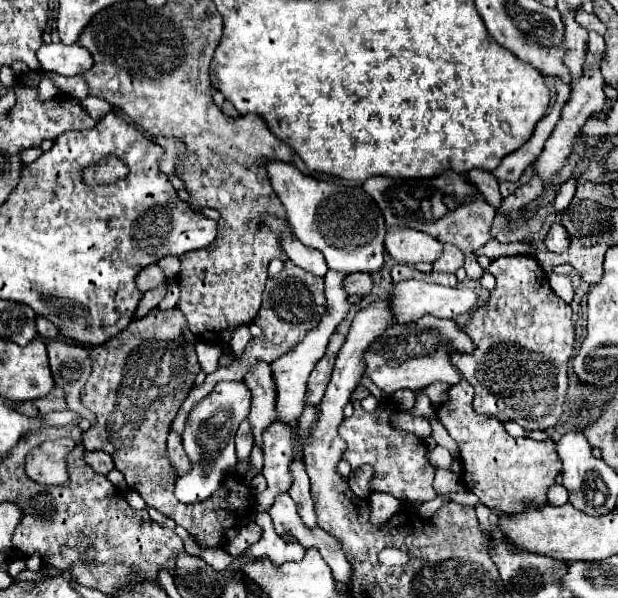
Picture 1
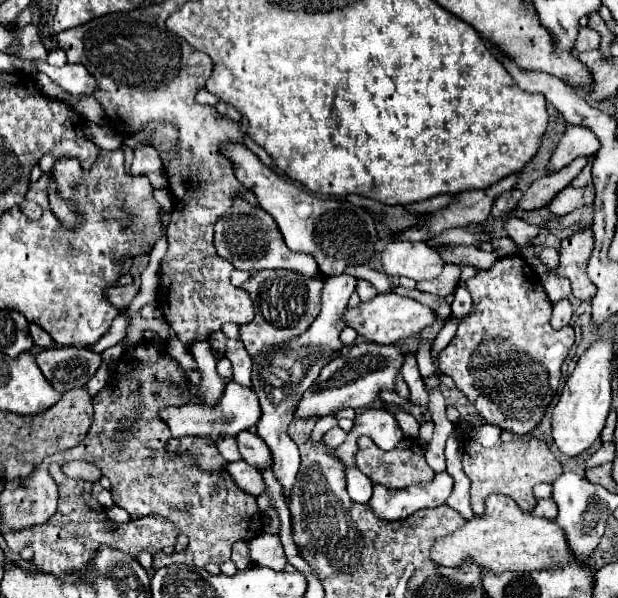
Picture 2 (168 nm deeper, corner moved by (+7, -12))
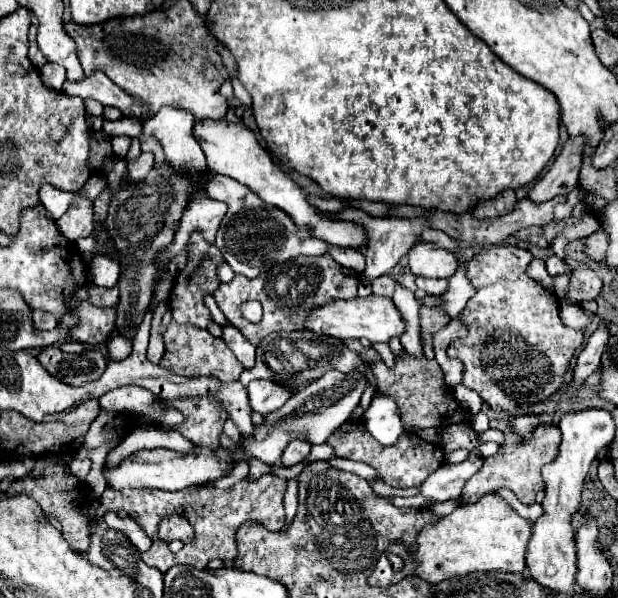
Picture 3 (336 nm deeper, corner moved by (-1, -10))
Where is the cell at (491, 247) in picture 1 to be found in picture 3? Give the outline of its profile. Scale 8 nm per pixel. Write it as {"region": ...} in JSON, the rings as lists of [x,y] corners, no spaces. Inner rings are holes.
{"region":[[[417,278],[417,280],[415,280],[415,284],[417,284],[417,288],[425,290],[427,294],[435,294],[435,296],[443,294],[443,292],[445,292],[445,288],[447,288],[447,280],[431,280],[431,278]]]}

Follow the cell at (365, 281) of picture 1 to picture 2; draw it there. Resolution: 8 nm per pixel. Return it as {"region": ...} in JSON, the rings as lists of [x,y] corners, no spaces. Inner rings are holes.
{"region":[[[357,280],[357,290],[355,290],[357,294],[359,294],[359,298],[363,300],[363,302],[369,302],[371,298],[375,298],[375,294],[377,294],[377,290],[367,282],[367,280]]]}

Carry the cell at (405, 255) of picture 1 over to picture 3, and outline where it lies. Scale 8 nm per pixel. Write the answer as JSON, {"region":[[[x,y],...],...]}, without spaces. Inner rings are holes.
{"region":[[[415,244],[409,250],[409,268],[415,276],[451,278],[459,268],[459,260],[435,244]]]}

